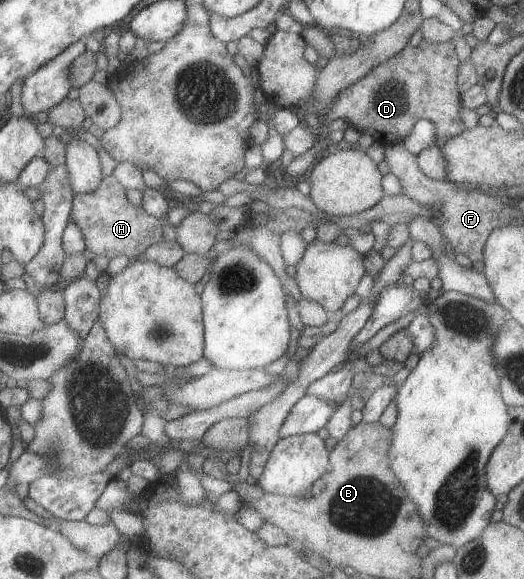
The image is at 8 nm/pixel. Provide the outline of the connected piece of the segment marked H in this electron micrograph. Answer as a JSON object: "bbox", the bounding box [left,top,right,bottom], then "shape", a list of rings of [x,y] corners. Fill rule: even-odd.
{"bbox":[72,174,179,261],"shape":[[[113,174],[106,177],[101,188],[95,192],[76,194],[72,218],[83,229],[91,252],[112,260],[126,254],[134,261],[145,257],[153,245],[178,240],[179,226],[171,224],[168,215],[159,218],[151,214],[144,206],[137,206],[126,196],[126,191],[126,186]]]}

